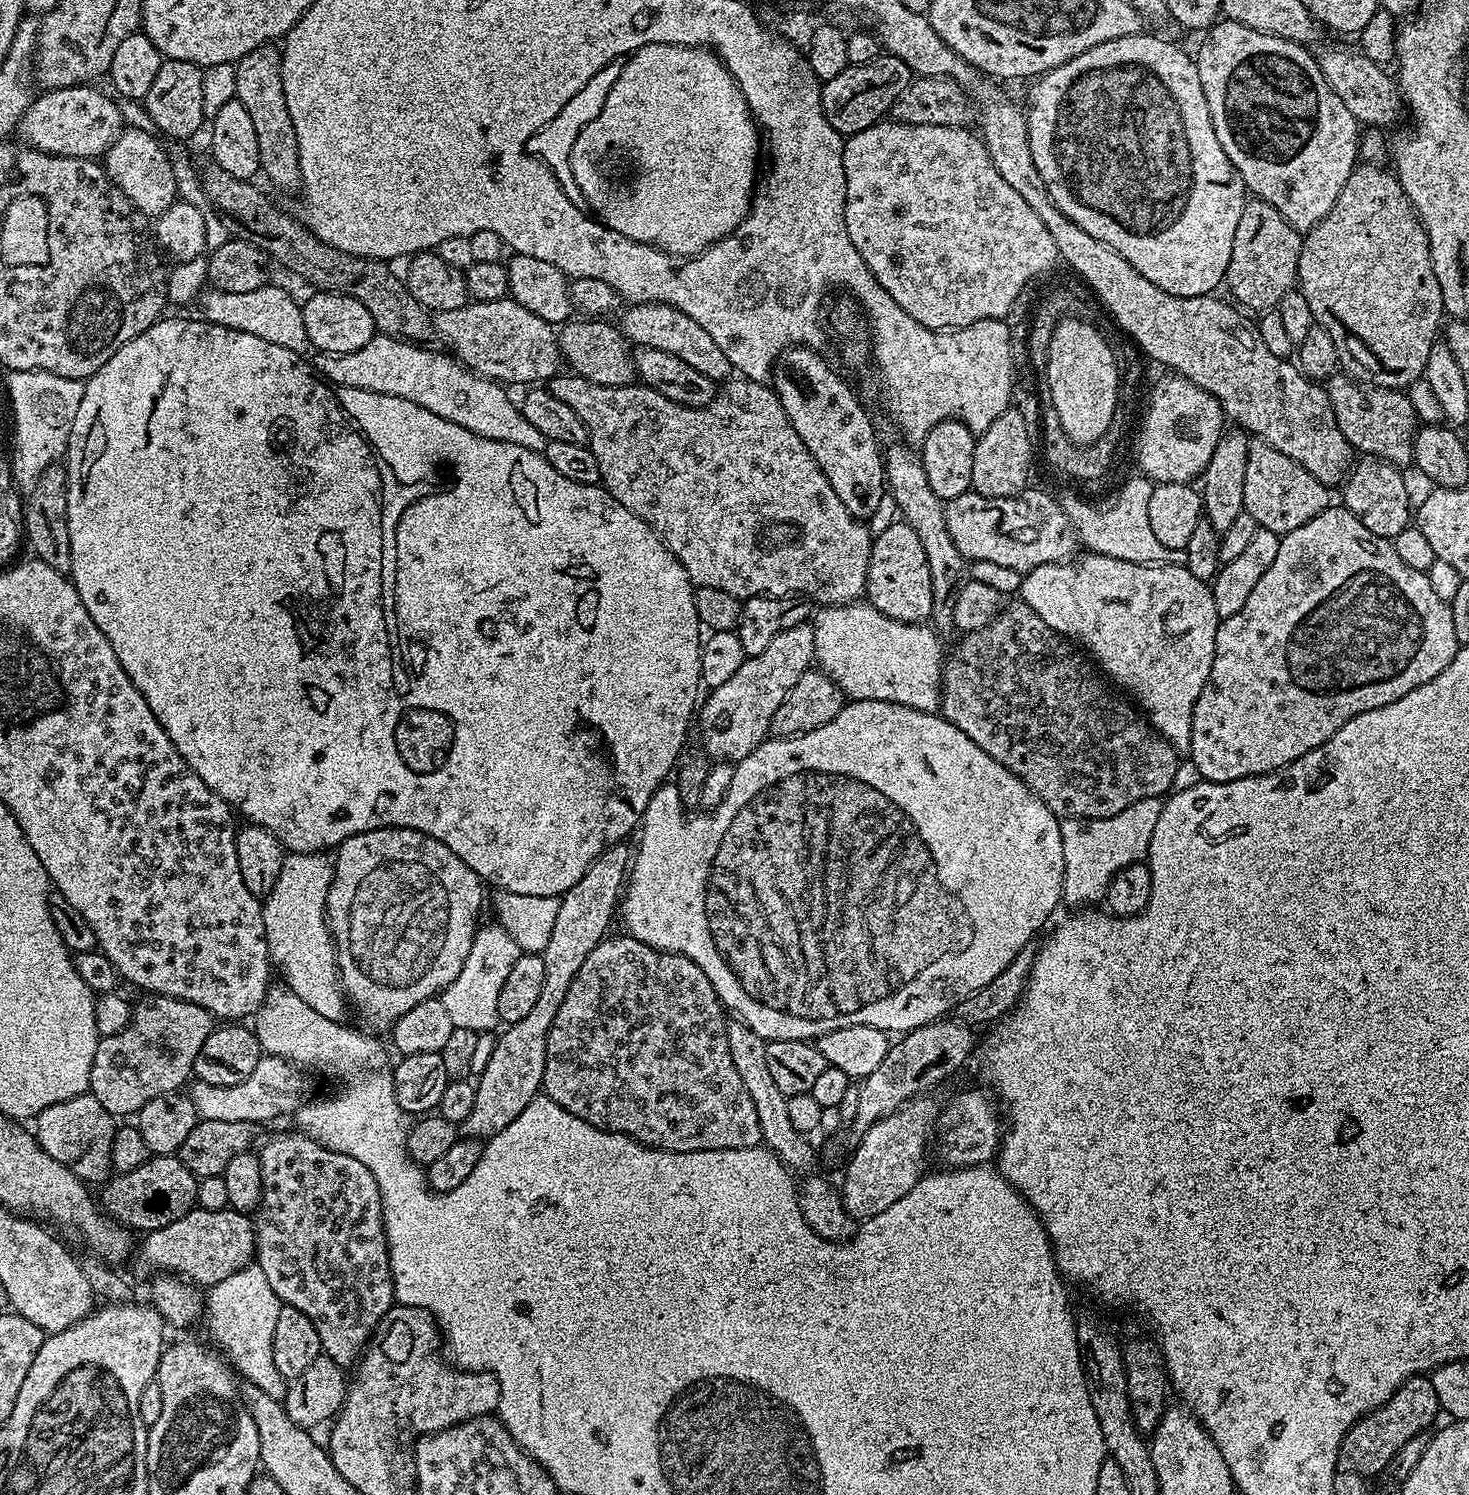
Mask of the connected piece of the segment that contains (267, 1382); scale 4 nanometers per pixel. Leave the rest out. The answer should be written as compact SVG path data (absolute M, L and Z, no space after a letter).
M255 1262L230 1274L206 1292L206 1320L208 1316L213 1338L224 1347L227 1359L234 1368L236 1366L237 1373L240 1371L245 1376L247 1383L258 1386L258 1390L278 1401L283 1401L290 1383L278 1374L278 1366L274 1366L274 1325L281 1307L278 1294L274 1294L266 1274L262 1274L260 1265Z

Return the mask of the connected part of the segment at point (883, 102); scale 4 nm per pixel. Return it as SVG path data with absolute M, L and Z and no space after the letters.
M881 54L874 62L849 64L840 74L823 82L820 97L826 122L847 138L880 123L891 113L894 102L914 79L914 74L902 62L902 58Z

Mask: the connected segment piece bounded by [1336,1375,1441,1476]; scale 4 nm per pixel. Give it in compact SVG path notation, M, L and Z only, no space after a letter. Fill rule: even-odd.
M1427 1375L1412 1376L1386 1403L1350 1426L1338 1450L1337 1469L1352 1476L1376 1476L1379 1472L1381 1475L1395 1452L1418 1433L1428 1432L1440 1415L1438 1394L1434 1394L1431 1379Z

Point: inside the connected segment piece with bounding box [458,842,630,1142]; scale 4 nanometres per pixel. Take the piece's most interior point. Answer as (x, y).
(513, 1075)

